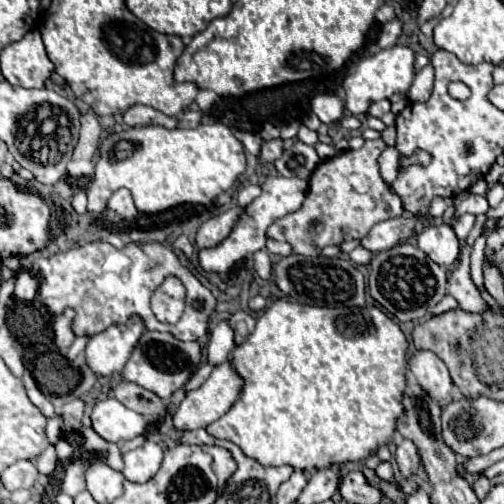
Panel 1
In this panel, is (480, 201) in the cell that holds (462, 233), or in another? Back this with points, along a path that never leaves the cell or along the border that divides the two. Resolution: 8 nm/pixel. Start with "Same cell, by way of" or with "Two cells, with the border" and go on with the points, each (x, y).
Two cells, with the border (455, 216), (462, 215), (465, 213), (472, 213), (476, 215)

